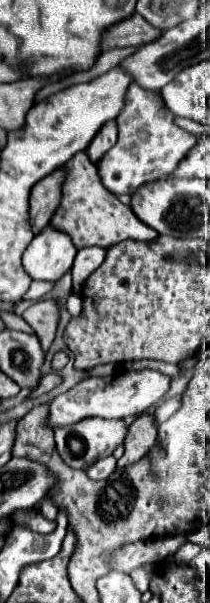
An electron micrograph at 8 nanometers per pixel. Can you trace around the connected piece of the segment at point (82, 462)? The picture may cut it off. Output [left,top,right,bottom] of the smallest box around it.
[54,417,128,471]

